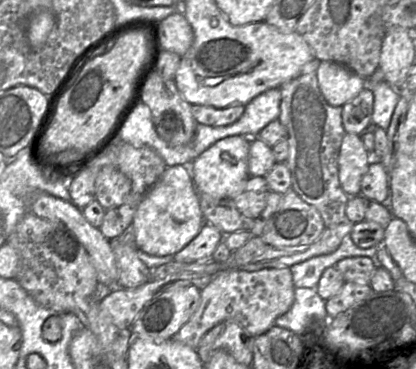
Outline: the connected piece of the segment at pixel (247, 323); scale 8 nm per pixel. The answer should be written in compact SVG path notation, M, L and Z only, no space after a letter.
M265 268L258 271L239 269L223 270L203 289L200 304L191 318L174 335L173 339L197 349L202 337L225 320L237 321L253 337L261 335L275 325L275 320L285 314L294 303L295 285L289 268Z

